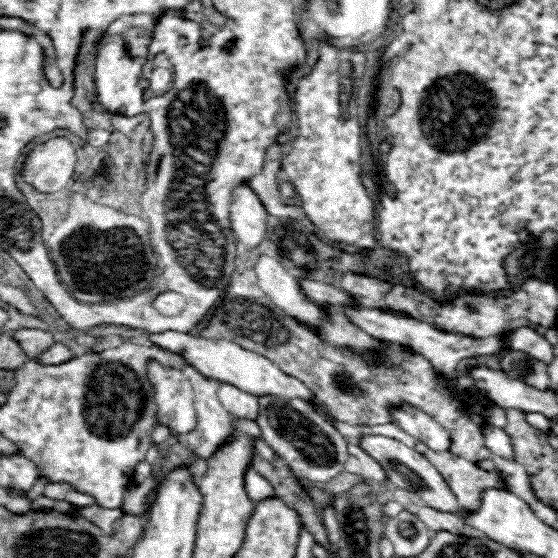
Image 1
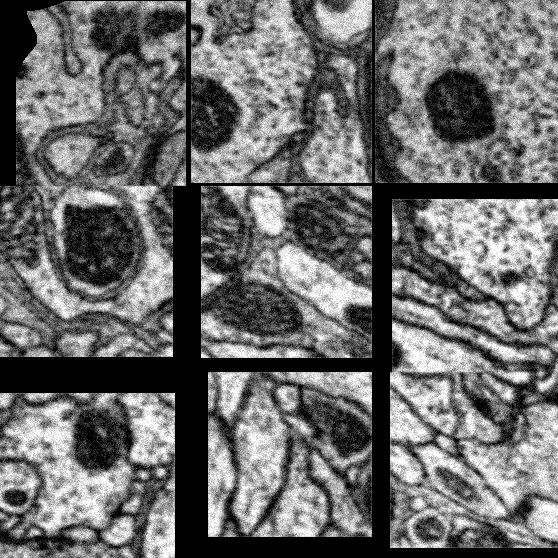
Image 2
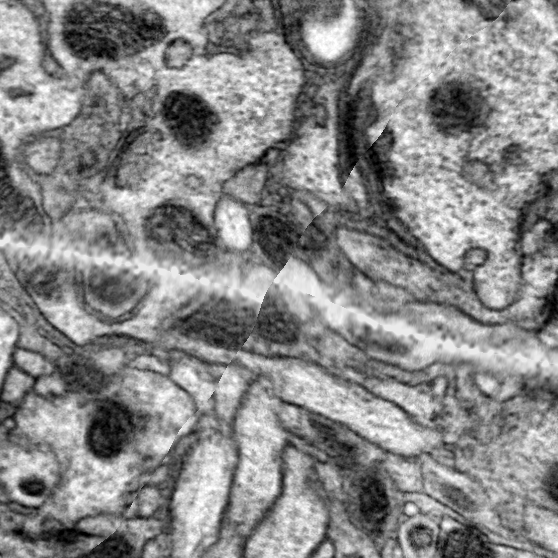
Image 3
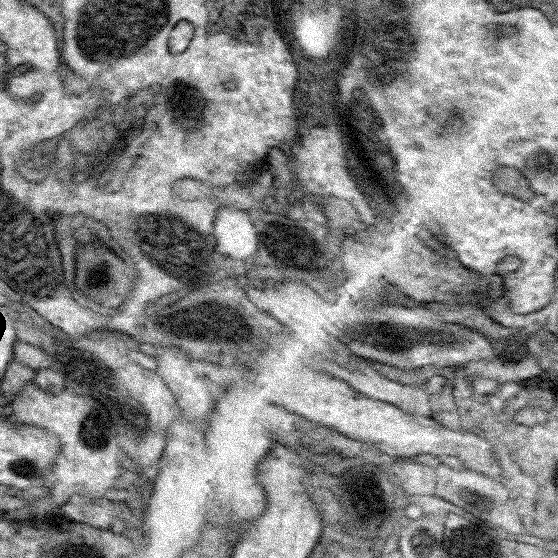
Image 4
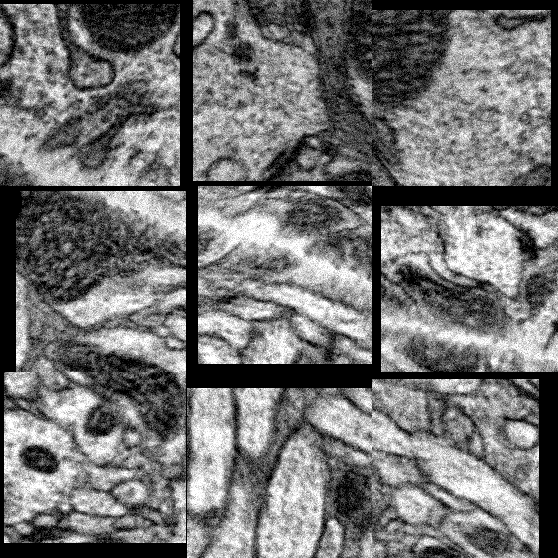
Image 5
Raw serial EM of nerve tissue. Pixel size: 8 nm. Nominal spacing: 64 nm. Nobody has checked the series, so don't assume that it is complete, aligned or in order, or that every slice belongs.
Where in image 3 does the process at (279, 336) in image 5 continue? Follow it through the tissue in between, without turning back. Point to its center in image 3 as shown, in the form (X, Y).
(260, 436)

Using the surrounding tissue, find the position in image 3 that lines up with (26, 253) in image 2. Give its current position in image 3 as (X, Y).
(44, 278)

